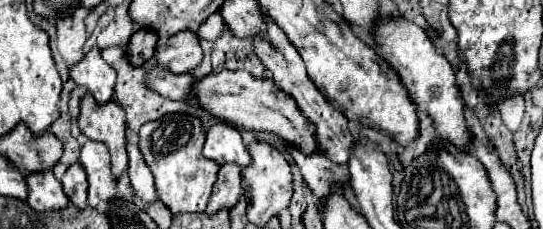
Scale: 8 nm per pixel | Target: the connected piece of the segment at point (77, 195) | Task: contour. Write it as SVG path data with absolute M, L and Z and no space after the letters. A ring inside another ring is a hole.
M72 164L66 170L66 174L62 176L62 186L64 186L64 194L68 196L68 200L78 210L82 210L86 206L86 188L88 188L84 168L78 166L78 164Z

